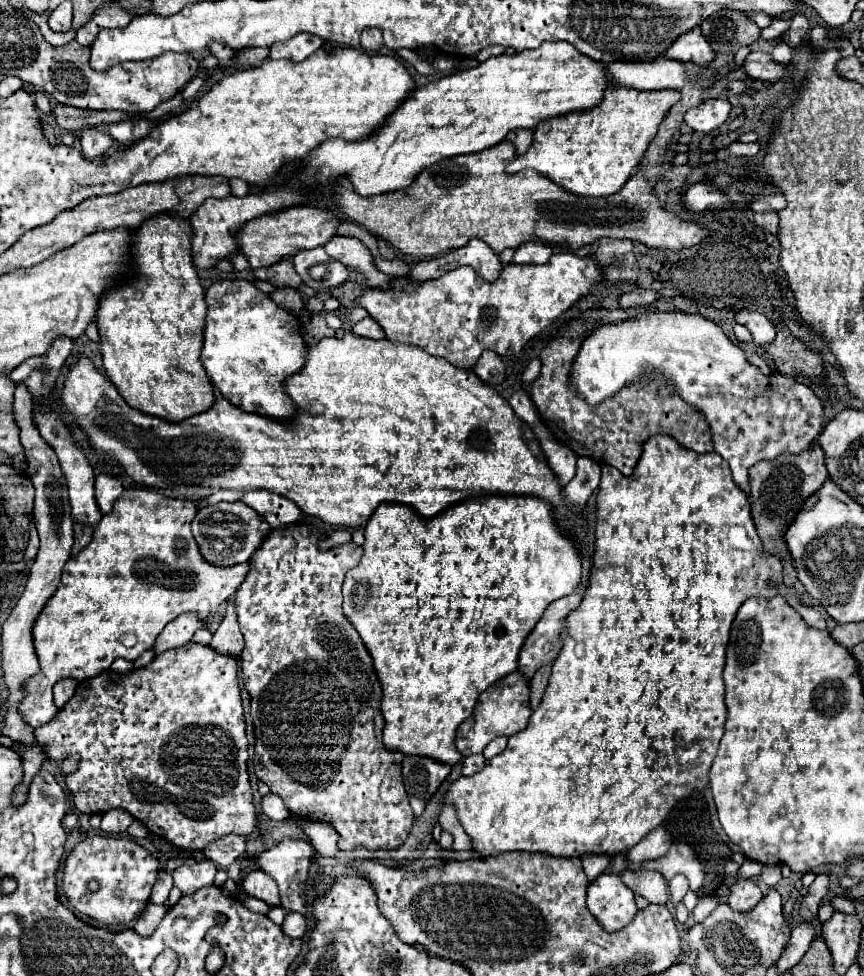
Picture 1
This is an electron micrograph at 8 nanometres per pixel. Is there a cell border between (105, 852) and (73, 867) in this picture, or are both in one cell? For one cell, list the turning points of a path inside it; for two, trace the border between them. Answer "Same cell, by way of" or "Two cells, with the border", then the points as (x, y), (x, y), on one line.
Same cell, by way of (107, 864), (73, 872)

